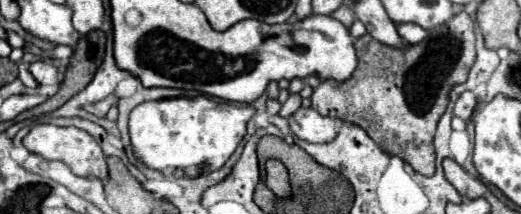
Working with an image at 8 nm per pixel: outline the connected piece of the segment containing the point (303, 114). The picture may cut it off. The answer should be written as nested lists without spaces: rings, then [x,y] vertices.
[[[312,107],[298,109],[290,115],[288,123],[292,133],[308,143],[330,143],[338,135],[338,123],[330,117],[322,117]]]

